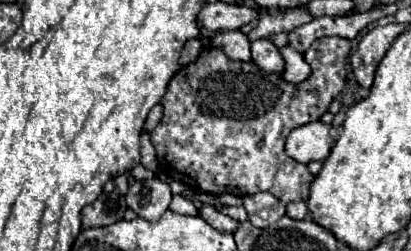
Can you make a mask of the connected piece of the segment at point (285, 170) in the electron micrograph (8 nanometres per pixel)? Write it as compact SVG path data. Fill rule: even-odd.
M345 38L315 40L315 48L309 48L305 52L305 60L309 66L313 66L313 72L301 84L289 84L281 76L273 76L257 68L257 64L253 62L229 60L215 46L203 48L193 64L183 66L173 76L173 80L169 82L169 90L161 100L163 118L151 134L151 142L159 160L159 170L173 180L185 182L187 186L209 194L245 196L263 190L277 196L283 204L307 200L313 176L309 174L305 164L295 162L291 156L285 154L285 140L293 128L319 120L327 112L331 100L343 90L347 76L345 58L351 48L351 40Z

